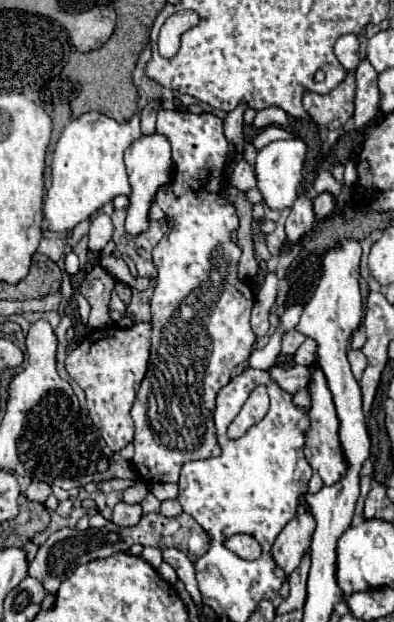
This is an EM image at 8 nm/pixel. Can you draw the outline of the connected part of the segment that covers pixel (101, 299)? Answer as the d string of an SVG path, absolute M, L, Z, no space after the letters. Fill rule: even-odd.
M95 265L83 279L79 291L91 305L91 315L87 323L89 329L101 329L113 323L109 317L109 297L113 287L115 279L101 265Z

